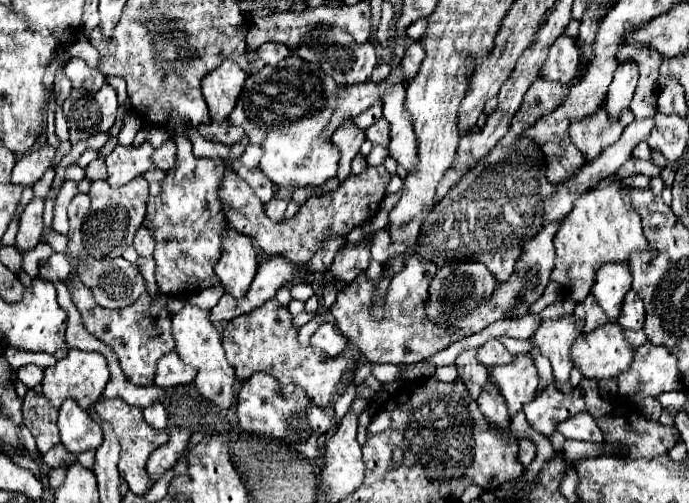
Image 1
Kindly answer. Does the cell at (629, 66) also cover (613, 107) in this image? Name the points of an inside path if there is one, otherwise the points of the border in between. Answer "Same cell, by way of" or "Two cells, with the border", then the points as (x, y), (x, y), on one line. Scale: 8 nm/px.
Same cell, by way of (622, 87)

